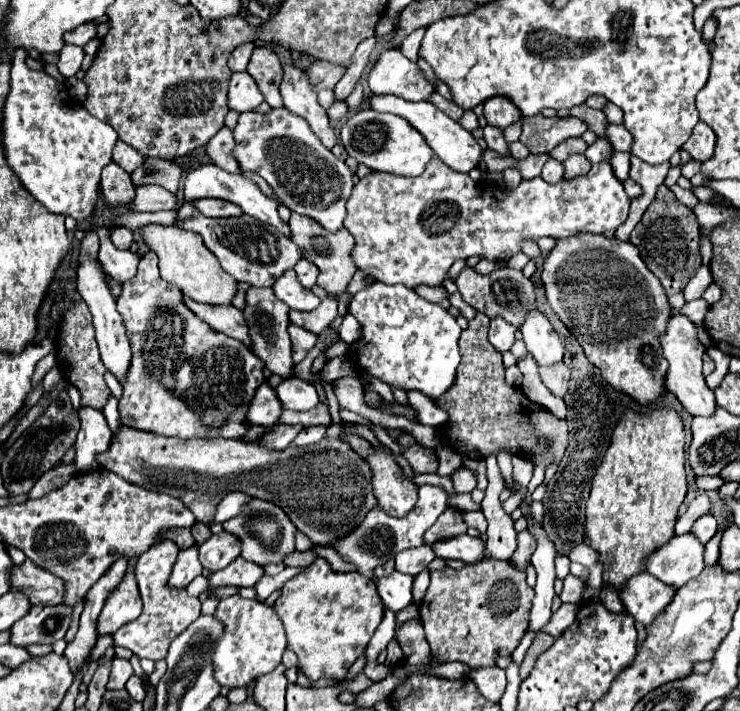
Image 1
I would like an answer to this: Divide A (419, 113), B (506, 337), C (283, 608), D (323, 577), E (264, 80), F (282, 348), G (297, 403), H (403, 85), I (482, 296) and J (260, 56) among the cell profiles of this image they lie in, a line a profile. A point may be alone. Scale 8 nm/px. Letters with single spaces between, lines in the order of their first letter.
A
B
C D
E J
F
G
H
I

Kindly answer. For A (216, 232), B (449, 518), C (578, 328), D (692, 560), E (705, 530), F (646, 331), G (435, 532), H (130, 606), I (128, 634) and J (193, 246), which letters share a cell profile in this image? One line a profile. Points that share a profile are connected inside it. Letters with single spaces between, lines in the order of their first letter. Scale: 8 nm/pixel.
A
B G
C F
D
E
H
I
J

